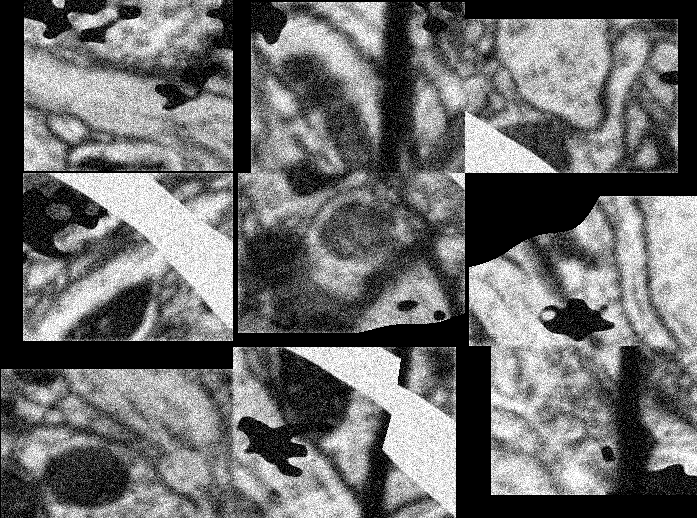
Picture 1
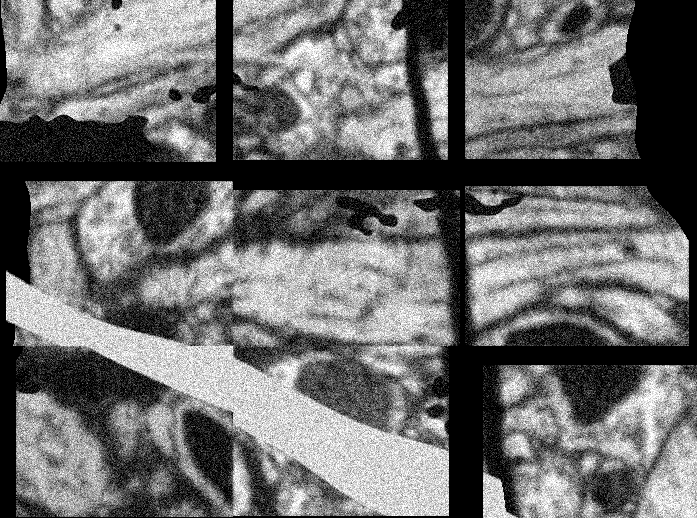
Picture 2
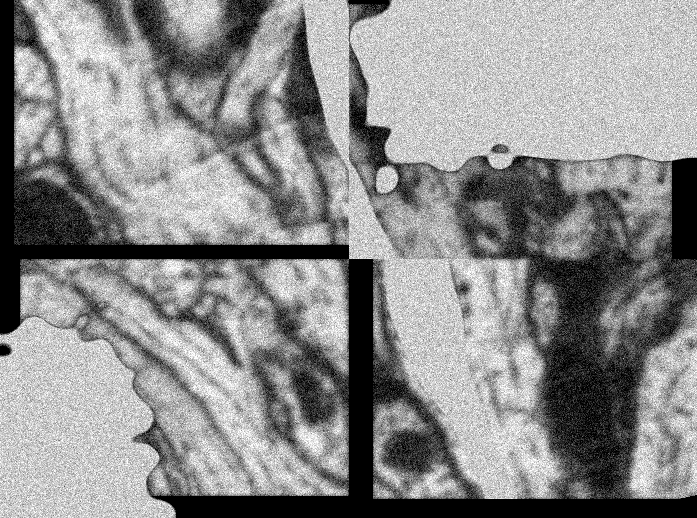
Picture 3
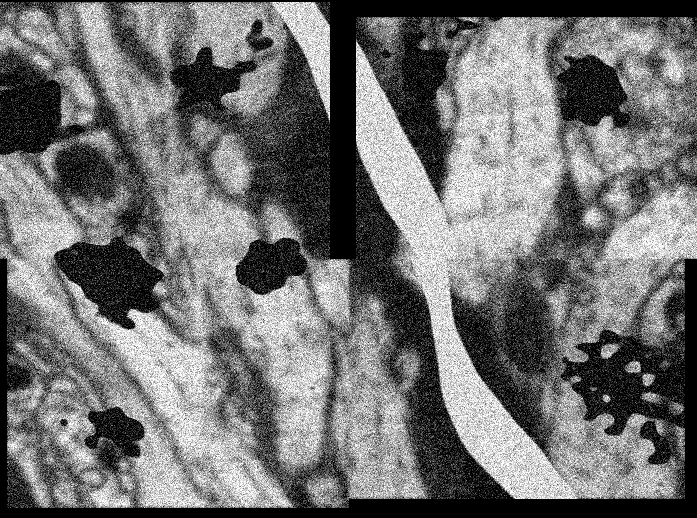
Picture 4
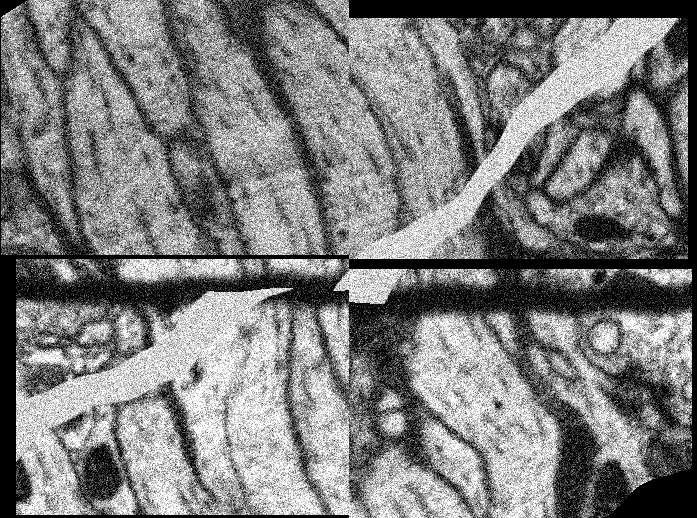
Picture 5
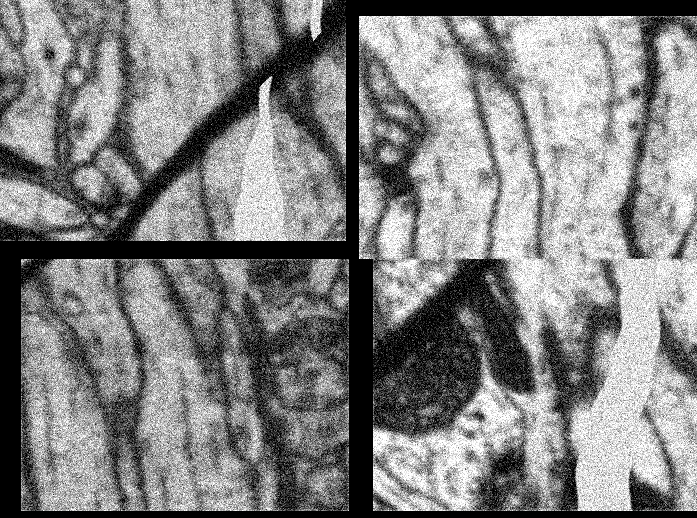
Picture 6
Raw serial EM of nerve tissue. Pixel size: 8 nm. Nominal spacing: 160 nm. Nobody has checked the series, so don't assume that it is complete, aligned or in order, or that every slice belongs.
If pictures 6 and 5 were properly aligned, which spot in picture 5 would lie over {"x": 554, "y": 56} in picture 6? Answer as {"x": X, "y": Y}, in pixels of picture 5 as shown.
{"x": 257, "y": 410}

